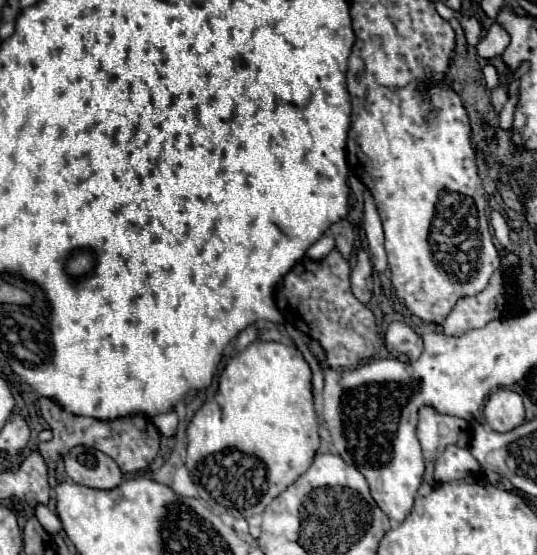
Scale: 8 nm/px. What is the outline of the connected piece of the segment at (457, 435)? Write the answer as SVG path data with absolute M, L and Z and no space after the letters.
M431 408L419 410L419 426L417 436L423 448L423 458L435 462L439 454L451 444L467 446L469 444L469 424L461 418L451 418L443 414L435 414Z

